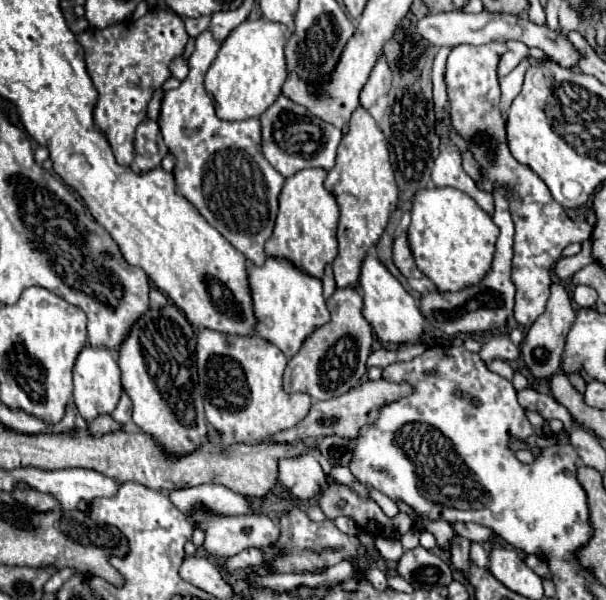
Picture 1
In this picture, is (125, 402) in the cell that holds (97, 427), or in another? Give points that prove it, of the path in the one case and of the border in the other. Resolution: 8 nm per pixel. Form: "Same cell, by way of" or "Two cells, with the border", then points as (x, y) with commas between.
Two cells, with the border (112, 414), (112, 416), (119, 423), (122, 423), (126, 426)

